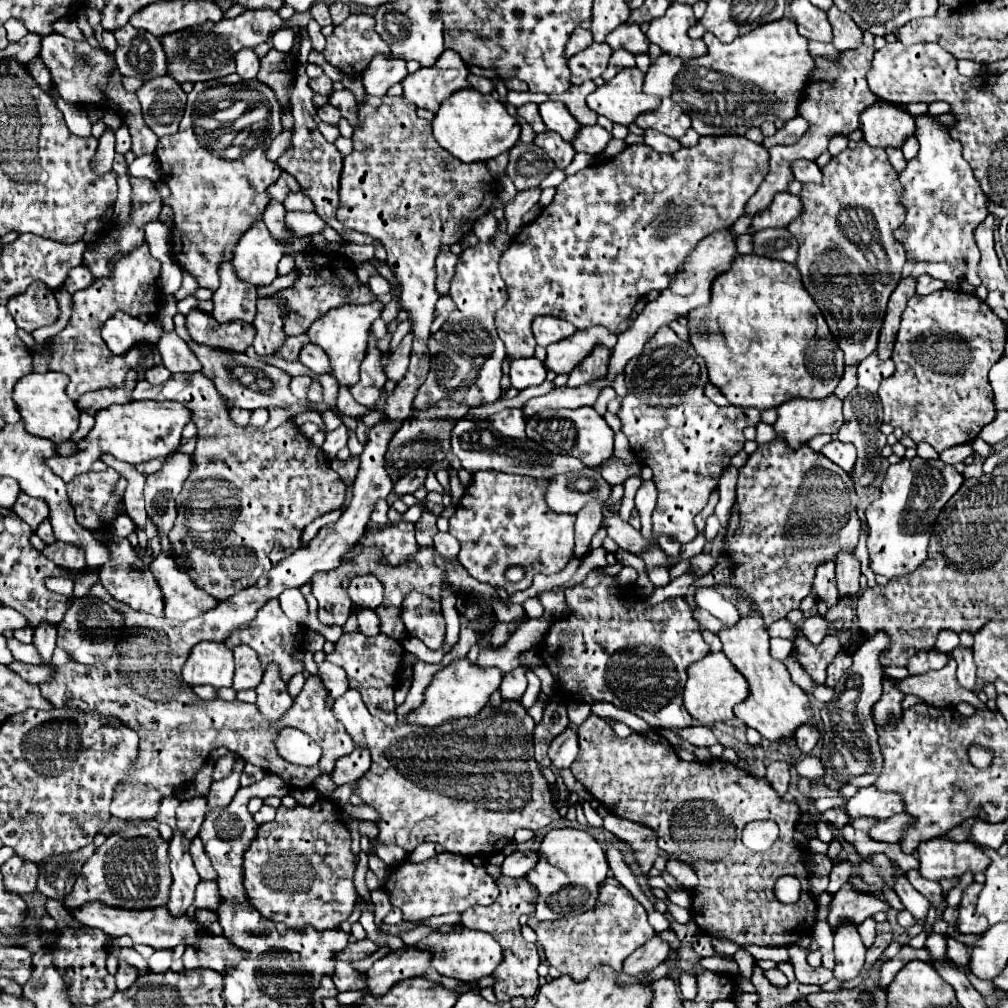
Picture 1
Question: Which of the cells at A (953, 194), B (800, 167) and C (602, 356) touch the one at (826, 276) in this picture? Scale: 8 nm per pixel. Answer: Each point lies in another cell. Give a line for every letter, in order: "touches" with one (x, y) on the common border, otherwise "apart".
A: touches (904, 217)
B: touches (815, 182)
C: apart

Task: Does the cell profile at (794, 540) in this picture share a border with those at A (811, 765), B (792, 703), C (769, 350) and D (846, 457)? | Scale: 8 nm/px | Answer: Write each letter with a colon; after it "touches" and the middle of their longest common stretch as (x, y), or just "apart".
A: apart
B: touches (758, 613)
C: apart
D: touches (834, 462)

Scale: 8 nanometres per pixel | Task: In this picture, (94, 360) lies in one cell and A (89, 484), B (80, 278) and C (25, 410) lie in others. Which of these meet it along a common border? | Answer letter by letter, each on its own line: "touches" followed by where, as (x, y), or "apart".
A: apart
B: touches (82, 289)
C: touches (66, 384)

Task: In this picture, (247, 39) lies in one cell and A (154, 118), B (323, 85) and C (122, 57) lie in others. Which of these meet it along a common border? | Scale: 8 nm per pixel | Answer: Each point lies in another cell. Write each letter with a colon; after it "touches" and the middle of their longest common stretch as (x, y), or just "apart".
A: touches (175, 78)
B: apart
C: touches (165, 54)

